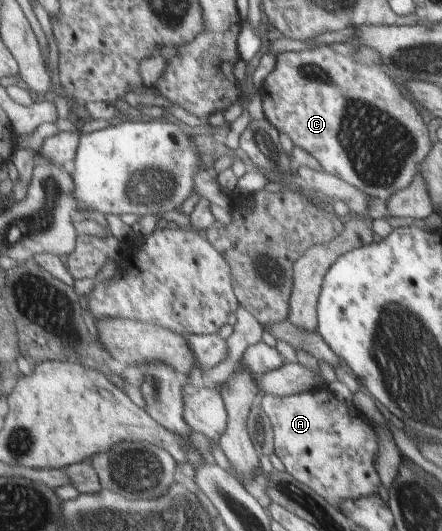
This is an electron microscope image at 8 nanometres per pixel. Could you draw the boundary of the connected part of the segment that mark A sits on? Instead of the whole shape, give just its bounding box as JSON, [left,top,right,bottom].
[260,388,379,510]

